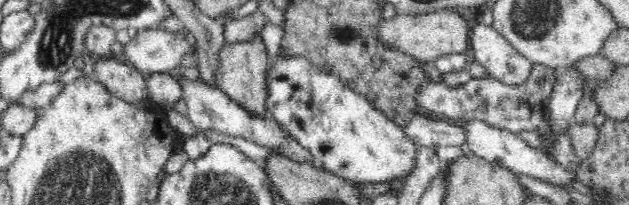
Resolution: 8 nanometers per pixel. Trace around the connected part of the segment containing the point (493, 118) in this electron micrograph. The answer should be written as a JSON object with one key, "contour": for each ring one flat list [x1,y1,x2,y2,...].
{"contour":[[532,65,533,71,523,85,505,85,495,81,488,74,483,79,471,78,459,86,446,86,423,80,414,91,413,102,424,114,439,116,455,121,478,120,486,125,520,134,521,131,537,131,546,115,556,73,542,65]]}

